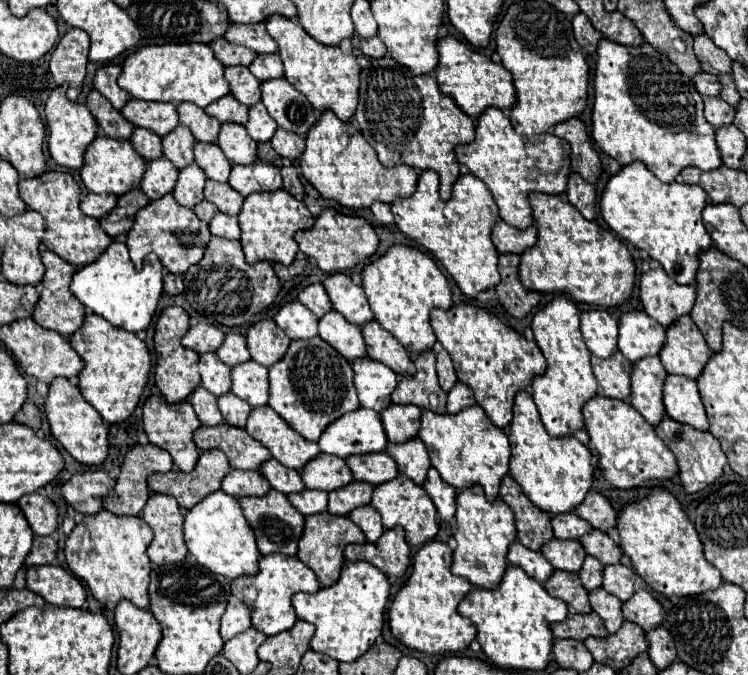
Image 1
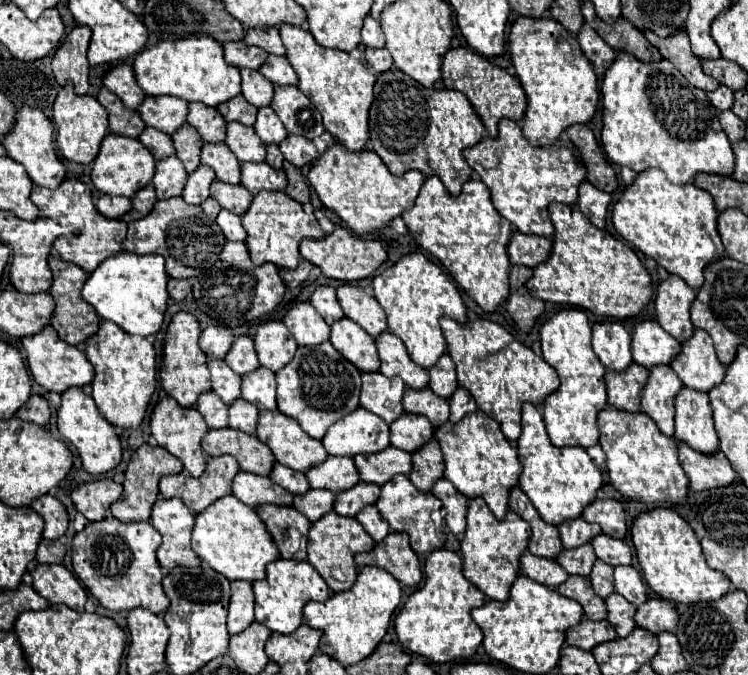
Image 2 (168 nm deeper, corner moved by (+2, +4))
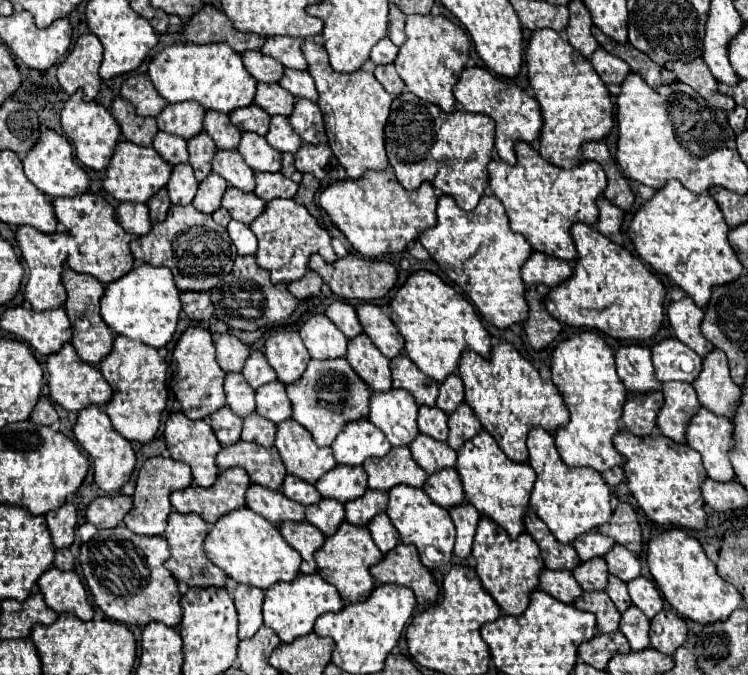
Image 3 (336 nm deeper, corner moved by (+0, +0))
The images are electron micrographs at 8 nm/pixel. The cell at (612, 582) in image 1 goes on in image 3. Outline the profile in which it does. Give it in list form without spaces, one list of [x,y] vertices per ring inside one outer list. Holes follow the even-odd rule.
[[[637,577],[631,583],[627,583],[629,587],[629,595],[633,599],[633,603],[649,617],[653,619],[661,609],[663,609],[663,599],[661,593],[657,591],[657,587],[647,581],[645,577]]]

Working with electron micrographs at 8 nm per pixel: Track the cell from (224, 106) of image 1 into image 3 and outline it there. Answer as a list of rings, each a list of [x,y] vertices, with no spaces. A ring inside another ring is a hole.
[[[251,105],[251,107],[245,107],[245,109],[237,109],[229,117],[231,117],[231,123],[239,131],[253,131],[257,135],[267,135],[267,131],[269,131],[271,115],[265,113],[257,105]]]

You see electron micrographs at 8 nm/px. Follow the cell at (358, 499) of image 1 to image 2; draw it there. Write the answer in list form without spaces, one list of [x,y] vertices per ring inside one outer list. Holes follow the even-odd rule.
[[[359,481],[351,489],[339,491],[335,497],[335,511],[345,517],[355,517],[363,507],[373,505],[379,499],[379,485]]]

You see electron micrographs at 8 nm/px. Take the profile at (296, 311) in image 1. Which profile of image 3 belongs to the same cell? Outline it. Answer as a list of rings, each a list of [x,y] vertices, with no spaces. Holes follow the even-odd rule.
[[[313,315],[299,331],[309,355],[313,359],[345,357],[349,339],[327,319],[327,315]]]

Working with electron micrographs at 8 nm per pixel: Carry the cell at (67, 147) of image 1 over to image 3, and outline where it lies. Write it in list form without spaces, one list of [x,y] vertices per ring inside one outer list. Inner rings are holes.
[[[79,89],[75,95],[71,95],[63,107],[63,113],[61,113],[61,127],[67,135],[67,139],[75,145],[75,153],[77,153],[77,159],[89,167],[89,169],[95,169],[95,171],[103,171],[107,169],[111,157],[113,157],[113,151],[115,151],[115,145],[119,143],[119,137],[121,137],[121,127],[119,123],[113,119],[113,115],[99,103],[91,101],[83,101],[83,91]]]

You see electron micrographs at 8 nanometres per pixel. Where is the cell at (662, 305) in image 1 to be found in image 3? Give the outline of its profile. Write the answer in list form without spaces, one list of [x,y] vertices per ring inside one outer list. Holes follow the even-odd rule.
[[[683,297],[677,303],[671,303],[667,309],[667,317],[671,321],[671,327],[675,331],[675,337],[683,341],[687,347],[691,347],[697,355],[705,357],[709,351],[713,351],[713,343],[709,343],[701,335],[701,319],[703,309],[699,309],[691,297]]]

